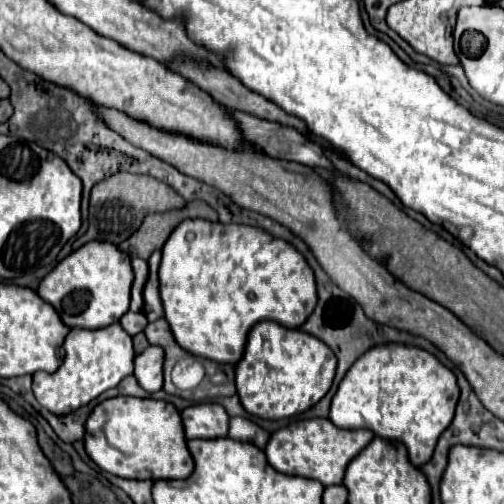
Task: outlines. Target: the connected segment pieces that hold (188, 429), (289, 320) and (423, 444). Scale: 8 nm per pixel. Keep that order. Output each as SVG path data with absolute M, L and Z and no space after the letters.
M197 403L181 411L187 439L215 439L225 437L229 429L229 415L219 403Z
M187 219L175 227L163 245L159 267L159 289L165 309L165 319L177 343L191 355L205 357L217 363L237 363L243 355L249 329L265 319L277 321L283 327L297 329L315 309L317 291L315 275L305 257L285 239L277 239L259 227L249 225L215 225L205 219Z
M385 343L383 347L371 347L371 351L363 355L363 359L357 359L351 365L351 371L347 371L331 401L329 419L341 429L371 429L375 435L383 439L397 439L405 443L411 463L421 467L431 459L439 435L449 427L457 399L459 399L457 377L435 355L415 345Z

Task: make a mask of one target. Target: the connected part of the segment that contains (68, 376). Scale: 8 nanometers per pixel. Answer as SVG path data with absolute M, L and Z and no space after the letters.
M119 323L103 327L99 331L71 329L65 339L65 361L53 375L43 375L43 371L33 375L33 393L37 401L55 415L67 415L87 405L103 391L117 387L119 381L133 373L133 339L123 331Z

